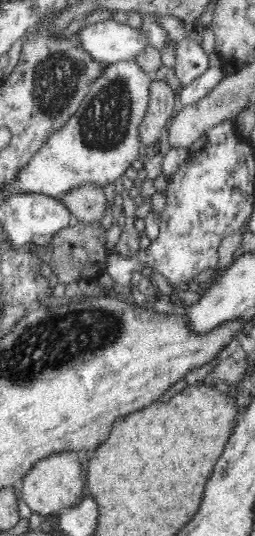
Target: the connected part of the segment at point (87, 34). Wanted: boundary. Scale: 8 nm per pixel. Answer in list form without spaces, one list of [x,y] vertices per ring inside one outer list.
[[[122,18],[98,21],[77,33],[83,52],[89,54],[98,64],[120,62],[122,59],[136,59],[148,44],[141,29],[129,26]]]

